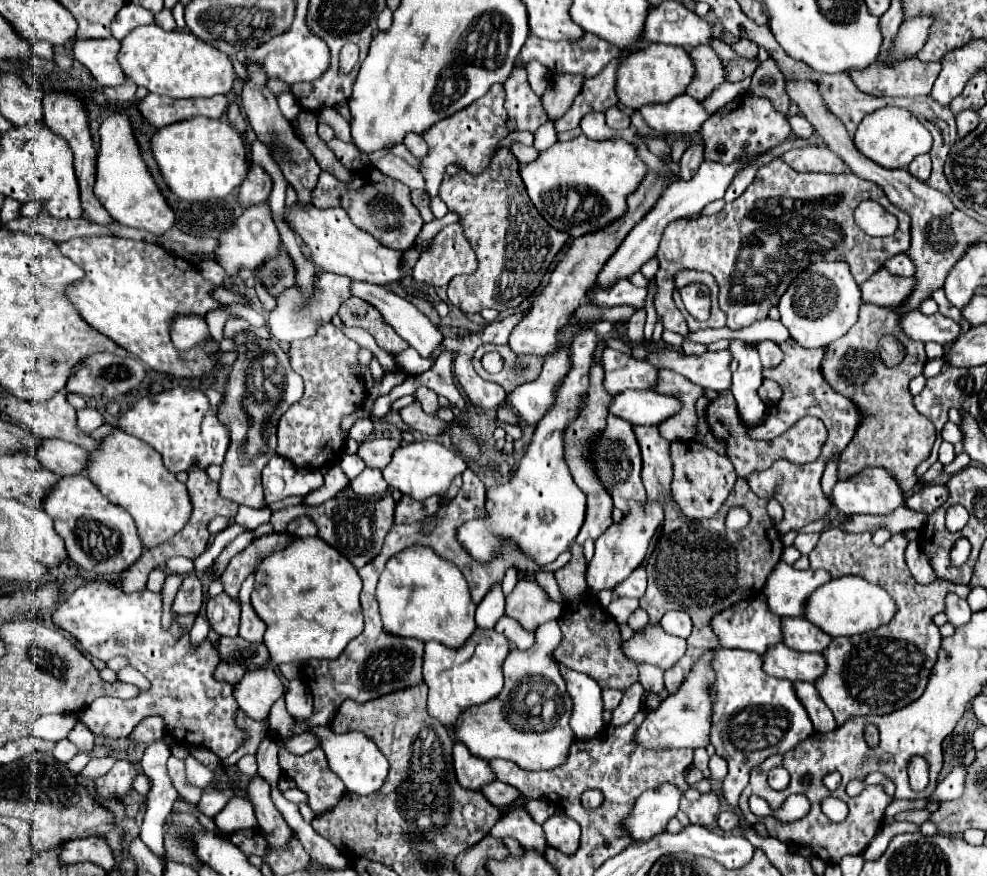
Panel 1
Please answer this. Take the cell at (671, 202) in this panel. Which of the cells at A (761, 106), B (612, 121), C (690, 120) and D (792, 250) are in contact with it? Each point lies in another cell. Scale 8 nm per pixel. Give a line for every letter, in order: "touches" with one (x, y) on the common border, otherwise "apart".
A: touches (727, 163)
B: apart
C: apart
D: touches (664, 230)

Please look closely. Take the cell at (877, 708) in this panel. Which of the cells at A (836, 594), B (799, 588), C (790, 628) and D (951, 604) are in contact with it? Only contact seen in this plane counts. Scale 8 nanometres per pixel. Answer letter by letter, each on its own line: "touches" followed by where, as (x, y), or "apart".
A: touches (877, 586)
B: touches (821, 569)
C: touches (828, 645)
D: touches (955, 594)

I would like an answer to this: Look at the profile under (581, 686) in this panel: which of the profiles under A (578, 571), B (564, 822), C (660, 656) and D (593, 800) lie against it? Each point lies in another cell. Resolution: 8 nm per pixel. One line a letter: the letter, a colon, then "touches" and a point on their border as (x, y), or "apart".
A: touches (578, 671)
B: apart
C: apart
D: apart

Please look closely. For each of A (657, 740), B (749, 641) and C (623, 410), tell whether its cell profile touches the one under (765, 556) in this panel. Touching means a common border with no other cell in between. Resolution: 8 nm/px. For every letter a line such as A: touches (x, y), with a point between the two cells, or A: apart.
A: touches (698, 660)
B: touches (725, 609)
C: touches (645, 424)

